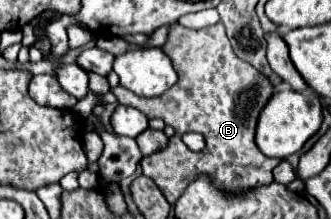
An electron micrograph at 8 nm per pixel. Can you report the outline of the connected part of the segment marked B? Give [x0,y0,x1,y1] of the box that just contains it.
[110,22,282,202]

